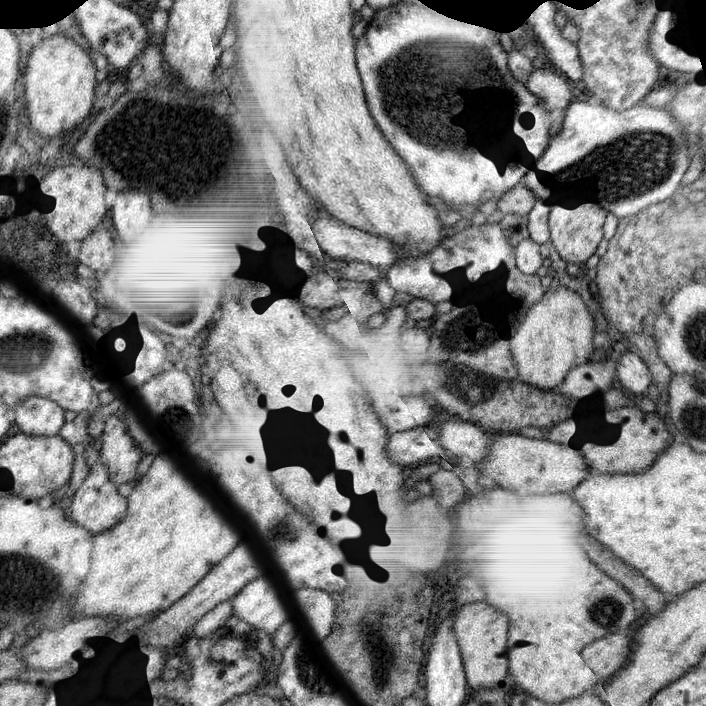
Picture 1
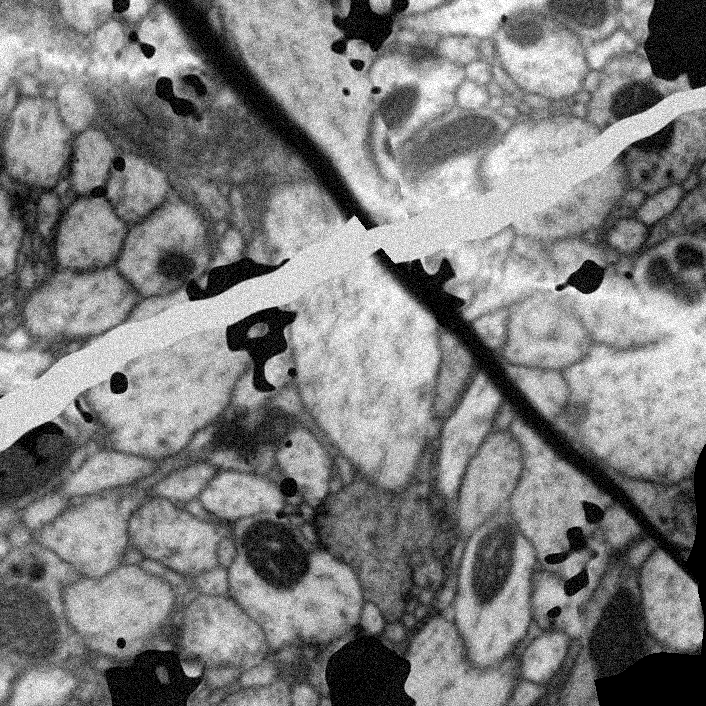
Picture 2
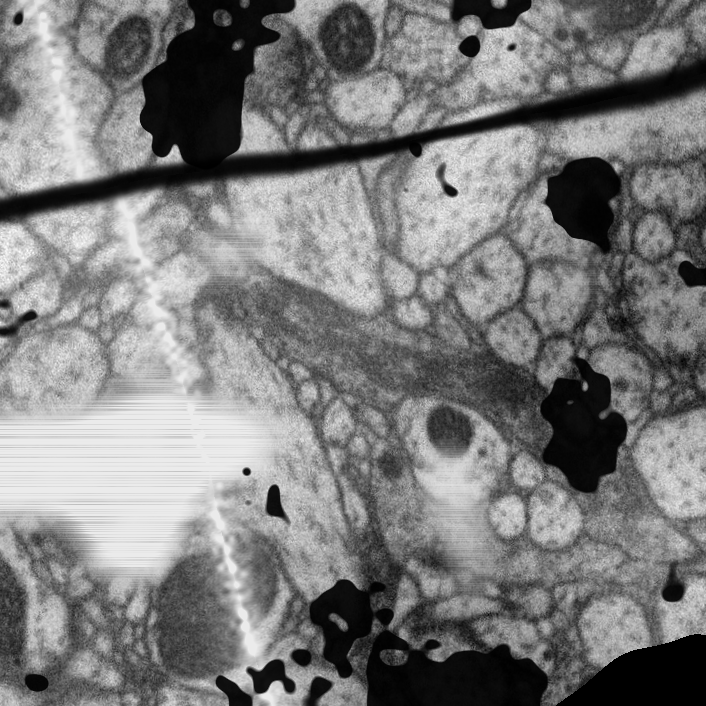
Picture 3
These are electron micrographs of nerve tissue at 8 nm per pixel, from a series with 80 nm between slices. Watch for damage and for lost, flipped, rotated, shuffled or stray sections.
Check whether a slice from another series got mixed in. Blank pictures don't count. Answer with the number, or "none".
none

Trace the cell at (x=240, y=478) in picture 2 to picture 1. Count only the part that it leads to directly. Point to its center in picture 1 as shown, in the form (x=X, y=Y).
(x=268, y=602)

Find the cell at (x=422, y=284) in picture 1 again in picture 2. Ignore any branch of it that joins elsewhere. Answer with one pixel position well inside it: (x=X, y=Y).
(x=405, y=92)

